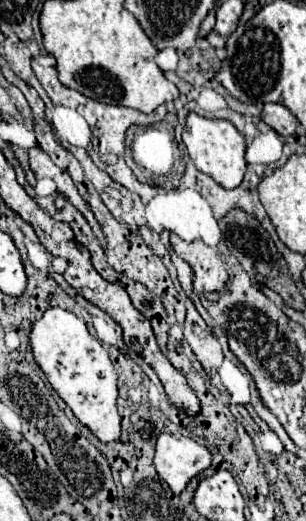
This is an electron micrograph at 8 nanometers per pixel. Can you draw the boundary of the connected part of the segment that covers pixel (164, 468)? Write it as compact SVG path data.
M172 434L158 436L154 466L174 494L180 494L192 478L200 476L210 466L210 462L212 454L208 448L192 438L174 438Z

